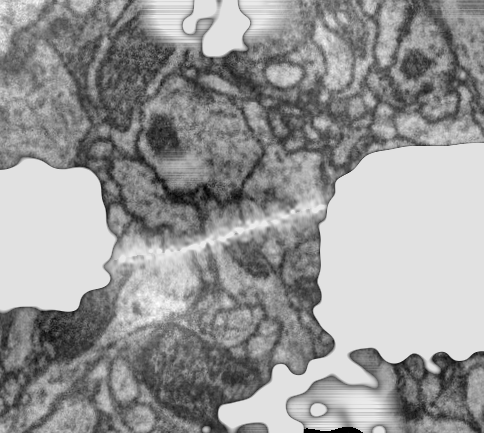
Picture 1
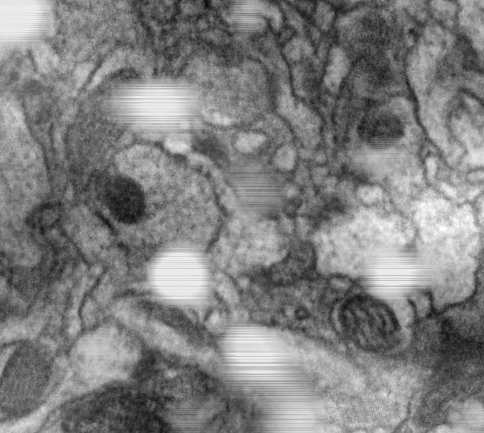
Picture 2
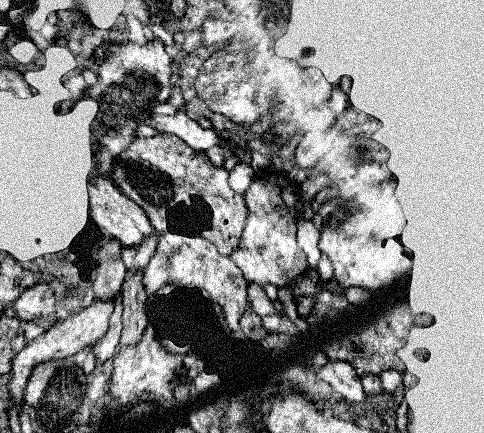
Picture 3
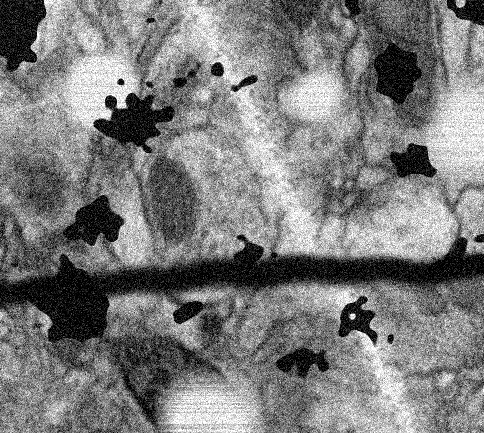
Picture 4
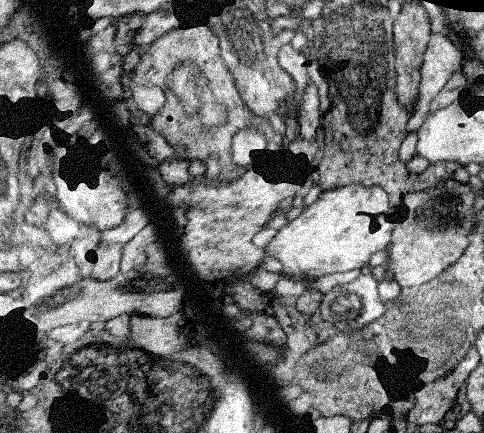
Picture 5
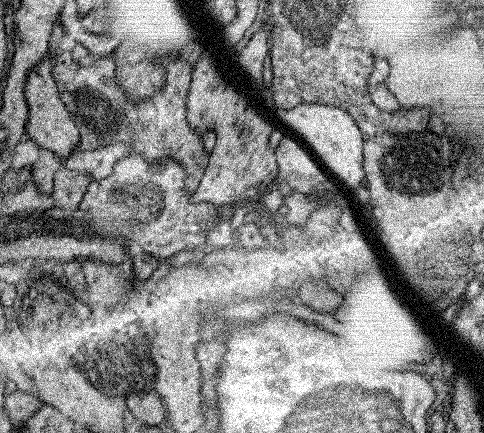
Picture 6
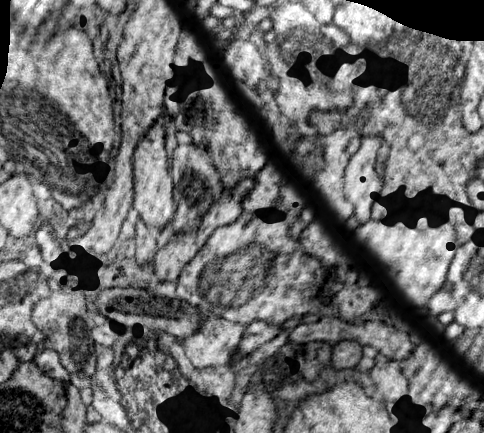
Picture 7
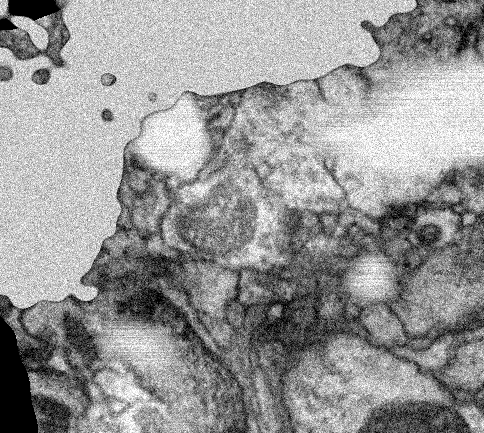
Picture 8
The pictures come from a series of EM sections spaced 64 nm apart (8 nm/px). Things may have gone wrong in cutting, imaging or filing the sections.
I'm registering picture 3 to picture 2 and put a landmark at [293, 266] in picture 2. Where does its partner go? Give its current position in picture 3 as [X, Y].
[314, 278]

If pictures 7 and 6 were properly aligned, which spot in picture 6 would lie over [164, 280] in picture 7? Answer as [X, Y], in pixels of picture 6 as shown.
[68, 196]

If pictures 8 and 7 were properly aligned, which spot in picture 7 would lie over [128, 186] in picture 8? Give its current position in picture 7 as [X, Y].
[166, 219]

